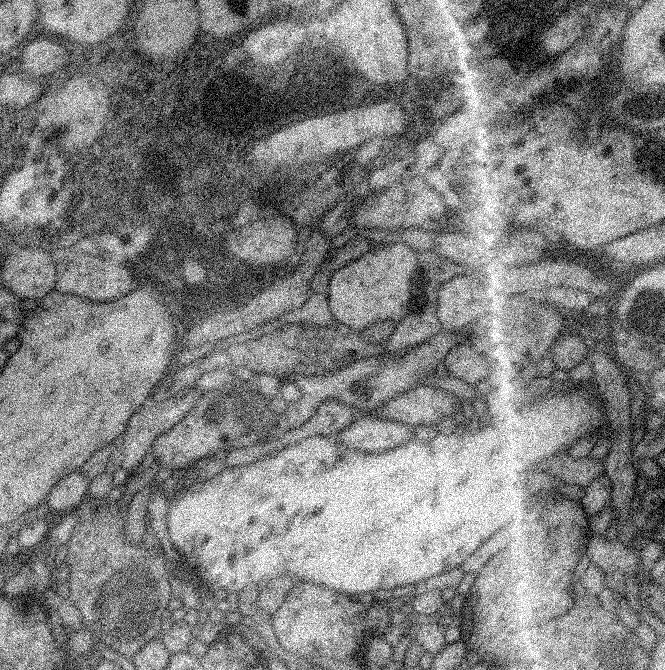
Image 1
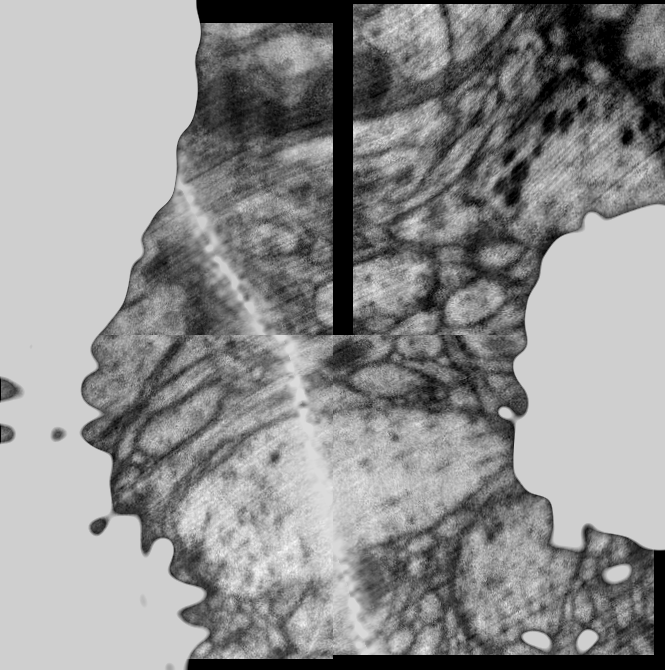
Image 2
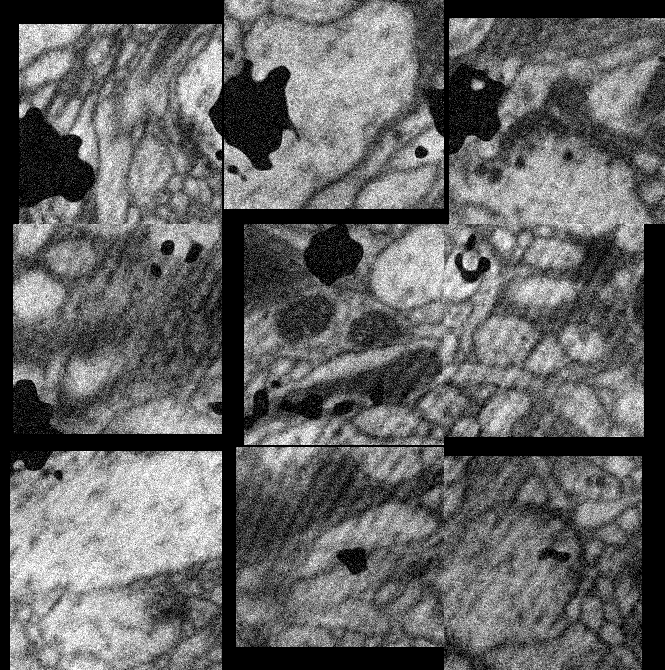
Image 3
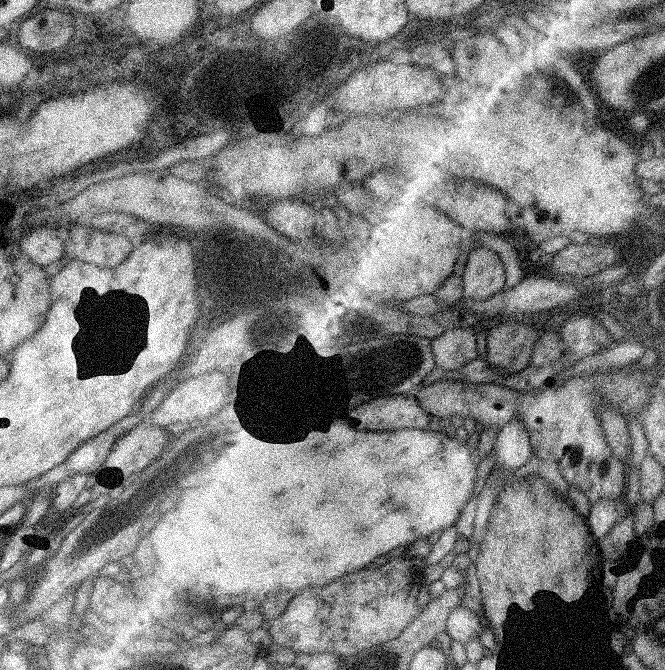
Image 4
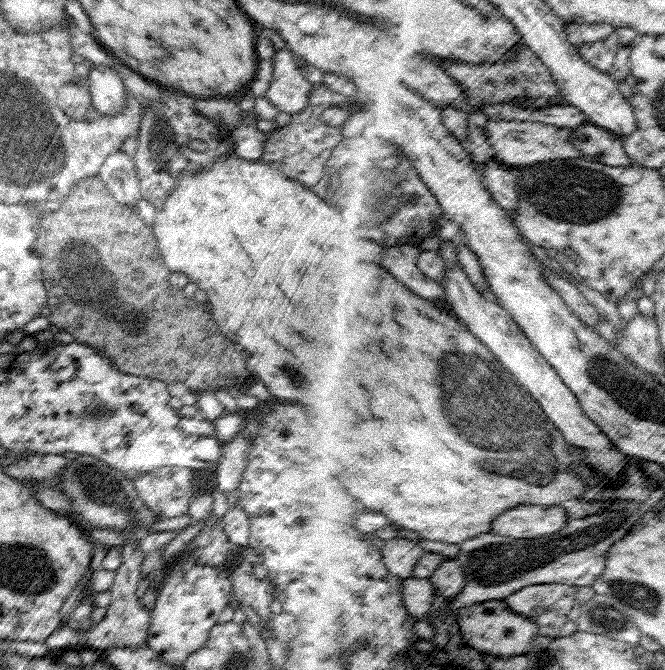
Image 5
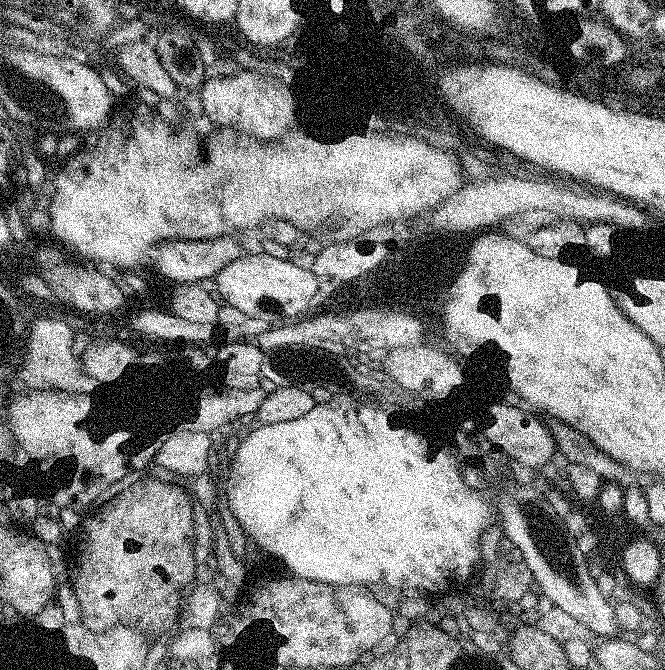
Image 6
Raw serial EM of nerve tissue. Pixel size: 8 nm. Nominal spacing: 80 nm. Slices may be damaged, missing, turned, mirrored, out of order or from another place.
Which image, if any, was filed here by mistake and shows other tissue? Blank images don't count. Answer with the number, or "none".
5

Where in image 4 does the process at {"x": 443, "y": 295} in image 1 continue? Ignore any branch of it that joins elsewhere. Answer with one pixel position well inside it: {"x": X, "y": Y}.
{"x": 484, "y": 276}

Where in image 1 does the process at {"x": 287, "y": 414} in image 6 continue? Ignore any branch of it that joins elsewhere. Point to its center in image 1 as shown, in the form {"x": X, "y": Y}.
{"x": 371, "y": 433}

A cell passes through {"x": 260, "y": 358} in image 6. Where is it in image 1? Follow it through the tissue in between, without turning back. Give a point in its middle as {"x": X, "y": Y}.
{"x": 468, "y": 364}

